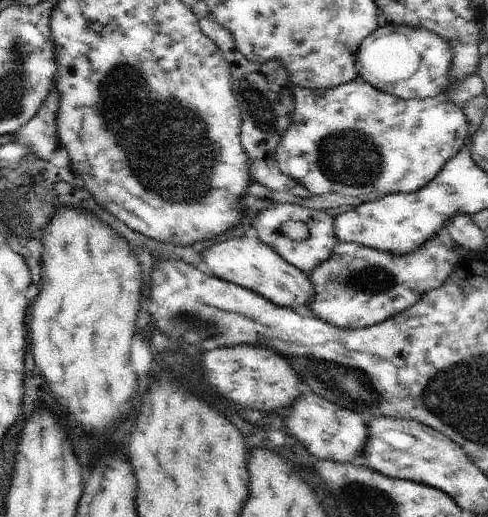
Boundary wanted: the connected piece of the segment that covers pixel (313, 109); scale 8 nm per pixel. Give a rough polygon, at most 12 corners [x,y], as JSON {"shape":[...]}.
{"shape":[[295,86],[275,158],[314,195],[417,192],[470,140],[444,96]]}

